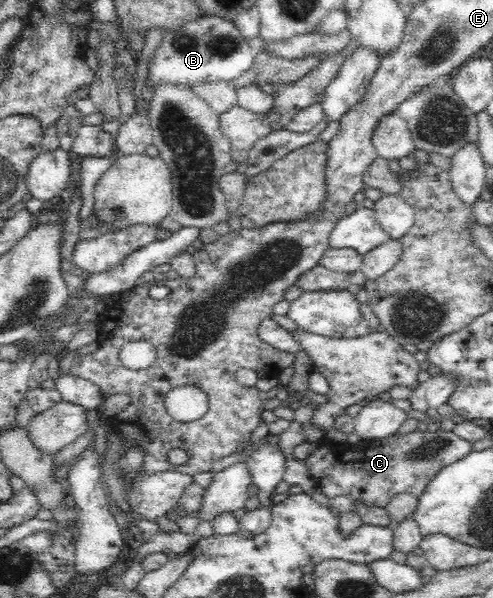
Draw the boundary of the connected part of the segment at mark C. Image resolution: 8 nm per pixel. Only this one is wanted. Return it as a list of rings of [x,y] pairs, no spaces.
[[[442,428],[434,430],[434,432],[429,429],[425,431],[415,429],[408,434],[394,432],[394,434],[388,434],[388,437],[384,439],[361,438],[356,445],[348,442],[344,444],[334,442],[327,435],[316,445],[317,448],[314,452],[303,461],[307,475],[311,479],[310,482],[315,488],[314,492],[318,492],[330,500],[336,496],[344,496],[354,502],[361,502],[367,508],[370,506],[386,508],[392,502],[392,498],[396,498],[398,494],[404,494],[404,492],[418,498],[440,470],[461,460],[472,451],[472,443],[459,438],[454,431]]]

